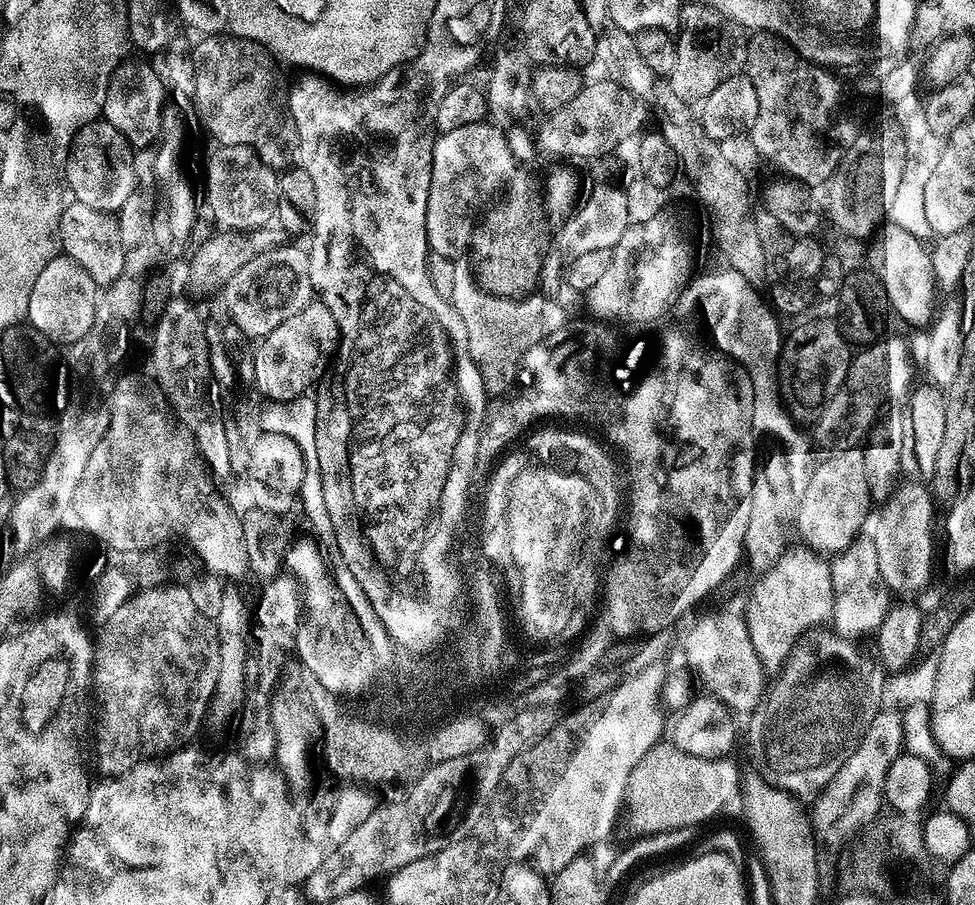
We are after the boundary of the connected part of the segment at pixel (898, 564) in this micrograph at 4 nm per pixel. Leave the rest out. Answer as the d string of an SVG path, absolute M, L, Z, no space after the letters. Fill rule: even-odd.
M904 484L901 488L896 488L892 492L892 497L884 505L873 507L868 513L868 519L864 521L863 531L867 539L874 542L874 550L878 553L878 570L882 570L882 578L886 586L893 592L920 592L928 584L928 579L932 576L932 496L920 484Z

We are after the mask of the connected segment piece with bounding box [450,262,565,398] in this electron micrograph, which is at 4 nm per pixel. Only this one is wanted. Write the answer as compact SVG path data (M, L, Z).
M456 262L452 268L452 296L450 303L464 329L463 343L468 357L475 362L489 397L503 397L510 384L510 378L518 370L522 353L534 344L539 344L547 336L553 336L565 326L564 312L552 300L544 296L529 295L517 302L512 298L490 296L480 291L475 279L470 275L467 263Z

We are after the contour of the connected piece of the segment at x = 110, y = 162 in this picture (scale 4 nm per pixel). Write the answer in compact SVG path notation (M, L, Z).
M102 118L90 122L78 130L68 147L62 179L75 203L119 213L135 188L134 149L118 130L114 130L114 126L110 126L110 122Z

